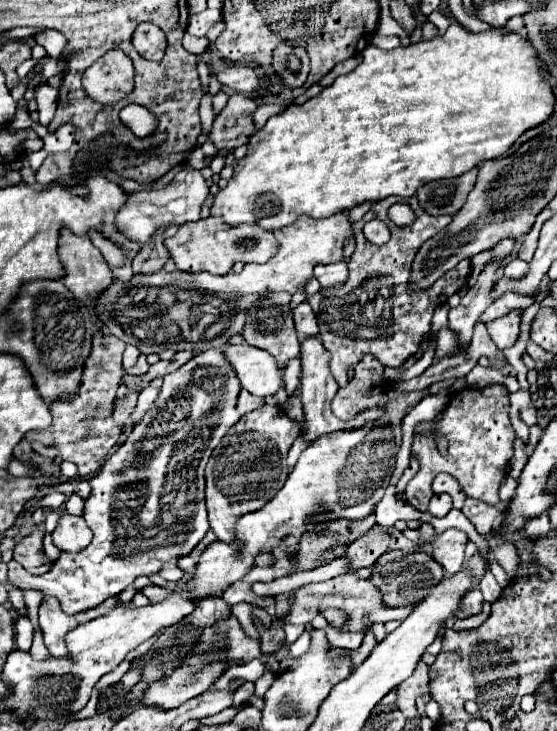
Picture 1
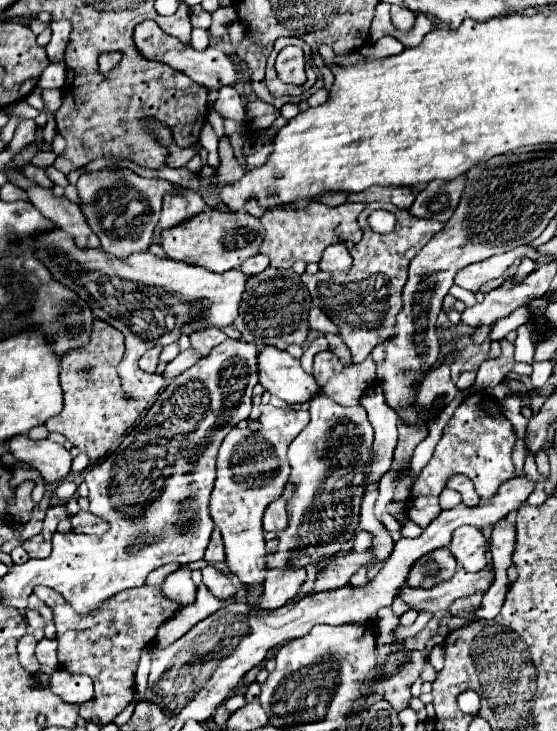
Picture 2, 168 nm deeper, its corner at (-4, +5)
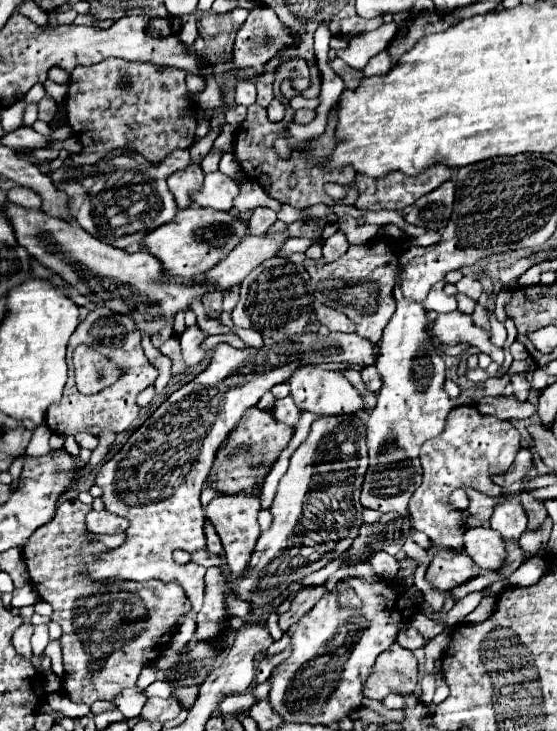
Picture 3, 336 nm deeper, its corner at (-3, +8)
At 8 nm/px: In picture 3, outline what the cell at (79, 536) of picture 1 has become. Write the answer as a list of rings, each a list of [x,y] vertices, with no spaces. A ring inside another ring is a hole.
[[[104,509],[104,511],[90,511],[86,515],[86,527],[92,533],[122,533],[122,529],[128,527],[128,521]]]

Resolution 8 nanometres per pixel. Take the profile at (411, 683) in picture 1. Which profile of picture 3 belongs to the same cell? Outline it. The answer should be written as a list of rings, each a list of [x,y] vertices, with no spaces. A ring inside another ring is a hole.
[[[398,643],[390,645],[390,649],[386,649],[374,665],[374,671],[370,673],[370,677],[364,683],[364,697],[368,699],[378,699],[382,701],[386,695],[390,693],[412,693],[418,681],[418,661],[414,657],[414,653],[410,649],[400,647]]]

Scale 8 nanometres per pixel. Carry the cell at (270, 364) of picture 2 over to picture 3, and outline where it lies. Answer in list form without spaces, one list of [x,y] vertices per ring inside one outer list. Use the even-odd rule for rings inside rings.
[[[302,365],[302,369],[294,369],[294,377],[286,381],[290,387],[290,397],[302,411],[310,411],[314,415],[342,415],[342,413],[358,413],[364,409],[360,393],[338,373],[328,371],[318,365]]]

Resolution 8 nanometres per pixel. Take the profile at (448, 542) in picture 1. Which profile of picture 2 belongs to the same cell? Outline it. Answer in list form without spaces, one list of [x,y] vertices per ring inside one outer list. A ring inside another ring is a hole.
[[[471,526],[457,528],[453,532],[449,550],[457,558],[459,566],[469,572],[479,572],[487,566],[487,558],[485,558],[487,540],[479,528],[471,528]]]

